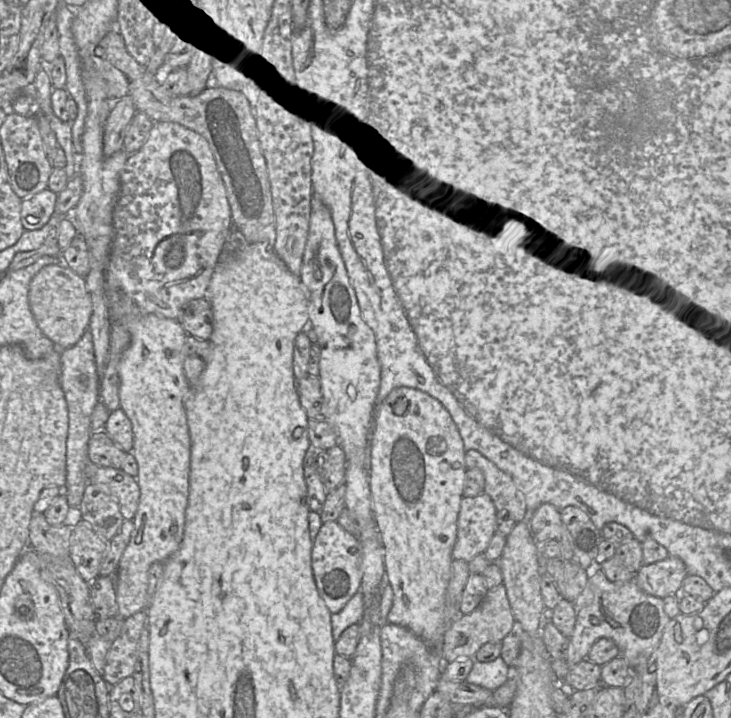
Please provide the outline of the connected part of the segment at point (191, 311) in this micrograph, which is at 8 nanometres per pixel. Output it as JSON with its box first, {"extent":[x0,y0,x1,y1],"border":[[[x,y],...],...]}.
{"extent":[177,298,214,341],"border":[[[206,298],[191,300],[185,304],[177,320],[188,335],[209,341],[214,327],[210,302]]]}

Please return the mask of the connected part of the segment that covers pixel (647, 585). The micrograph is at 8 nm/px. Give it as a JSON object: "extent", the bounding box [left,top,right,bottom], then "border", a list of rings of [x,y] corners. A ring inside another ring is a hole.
{"extent":[634,555,687,599],"border":[[[669,555],[664,560],[641,566],[634,581],[644,593],[663,599],[670,595],[679,596],[687,575],[682,560]]]}

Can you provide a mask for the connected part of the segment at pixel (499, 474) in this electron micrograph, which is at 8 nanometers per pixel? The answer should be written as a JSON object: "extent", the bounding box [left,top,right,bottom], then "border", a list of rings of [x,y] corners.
{"extent":[465,449,525,523],"border":[[[472,449],[465,452],[465,464],[467,468],[477,468],[482,472],[484,493],[490,497],[497,511],[507,511],[516,523],[524,521],[525,498],[510,475]]]}

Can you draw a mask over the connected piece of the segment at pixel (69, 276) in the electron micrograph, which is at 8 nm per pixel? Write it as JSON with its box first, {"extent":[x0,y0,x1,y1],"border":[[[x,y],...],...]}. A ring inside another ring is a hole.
{"extent":[29,261,92,348],"border":[[[62,261],[45,266],[34,276],[29,287],[29,304],[38,327],[58,348],[74,346],[88,331],[92,302],[85,279]]]}

